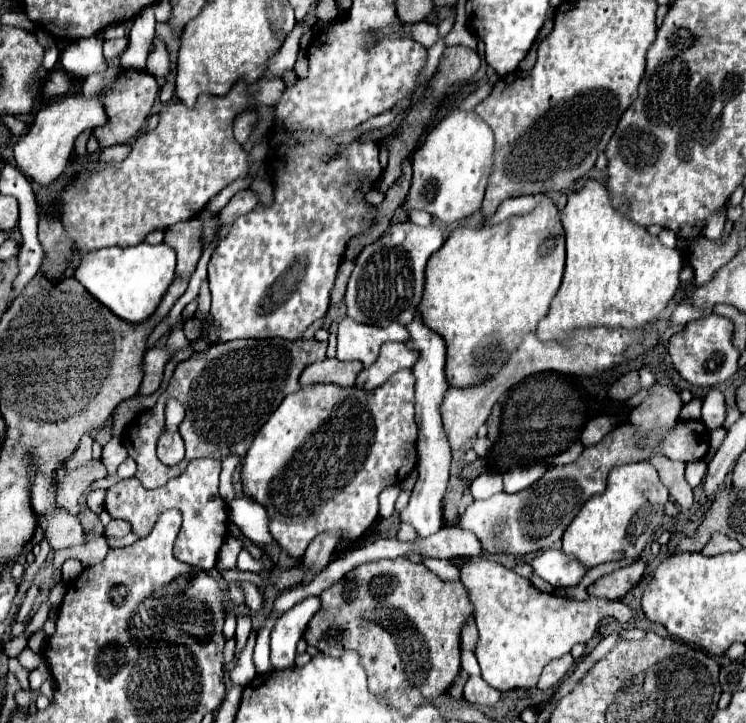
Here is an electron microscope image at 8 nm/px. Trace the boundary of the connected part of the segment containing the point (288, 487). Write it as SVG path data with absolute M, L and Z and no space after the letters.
M402 369L398 373L394 373L382 387L376 389L376 405L374 405L374 391L368 393L364 389L342 389L338 385L310 385L306 389L300 389L292 395L288 395L280 407L270 415L270 419L264 423L264 427L260 429L260 433L256 435L256 439L252 441L252 447L248 449L246 457L242 459L242 483L244 483L244 493L248 497L252 497L254 501L258 501L260 505L266 507L268 515L270 515L270 533L276 539L276 543L288 551L290 557L300 559L308 547L308 543L324 531L338 531L342 533L346 539L356 541L364 535L364 531L376 521L378 517L378 495L384 487L388 485L400 485L408 473L416 467L416 421L414 421L414 375L410 369Z

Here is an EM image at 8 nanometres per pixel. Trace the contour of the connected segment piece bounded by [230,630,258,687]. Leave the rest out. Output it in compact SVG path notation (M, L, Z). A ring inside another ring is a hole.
M253 630L246 643L246 649L242 651L242 655L238 657L238 663L236 667L230 671L230 679L232 679L232 685L240 685L240 687L246 687L254 677L256 677L256 667L254 667L253 651L256 643L256 637L258 630Z

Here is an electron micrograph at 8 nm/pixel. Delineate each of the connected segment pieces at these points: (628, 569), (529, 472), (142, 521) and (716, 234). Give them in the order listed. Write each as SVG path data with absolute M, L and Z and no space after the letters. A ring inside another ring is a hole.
M642 559L634 561L632 565L626 565L622 569L616 569L610 575L600 577L594 585L588 587L588 593L594 597L602 597L602 599L620 599L624 597L644 575L646 563Z
M546 465L540 467L522 467L522 469L510 469L504 473L504 491L506 493L516 493L522 491L526 487L530 487L532 483L536 483L538 477L542 477L546 473Z
M196 459L186 467L182 475L174 477L174 483L166 483L154 491L144 489L140 481L132 477L108 489L106 511L114 519L128 521L138 537L146 537L164 511L178 509L182 513L182 525L174 541L174 557L202 571L210 571L216 565L218 551L226 539L226 521L228 521L226 503L218 493L218 475L220 475L220 461Z
M718 211L714 217L710 217L710 221L707 221L702 231L703 235L712 239L712 241L718 241L722 237L722 229L724 229L724 223L726 223L726 211Z

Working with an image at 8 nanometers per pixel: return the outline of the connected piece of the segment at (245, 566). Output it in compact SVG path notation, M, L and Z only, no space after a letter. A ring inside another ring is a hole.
M246 549L240 551L240 559L238 559L238 569L240 571L252 571L252 573L262 573L262 561L254 559Z

